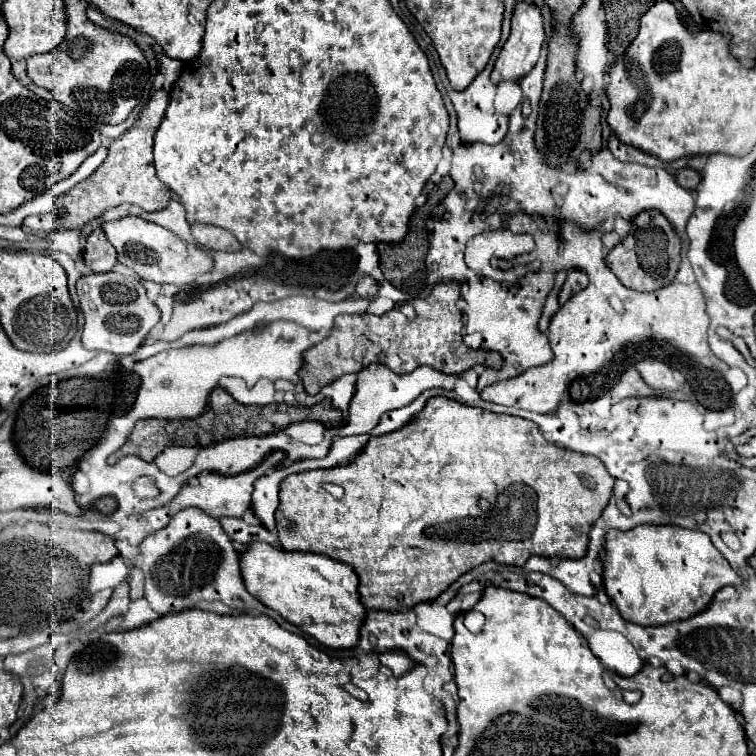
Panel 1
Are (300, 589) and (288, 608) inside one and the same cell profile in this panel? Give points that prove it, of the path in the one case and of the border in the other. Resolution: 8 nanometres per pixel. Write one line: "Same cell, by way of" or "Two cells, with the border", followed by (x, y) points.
Same cell, by way of (292, 605)

